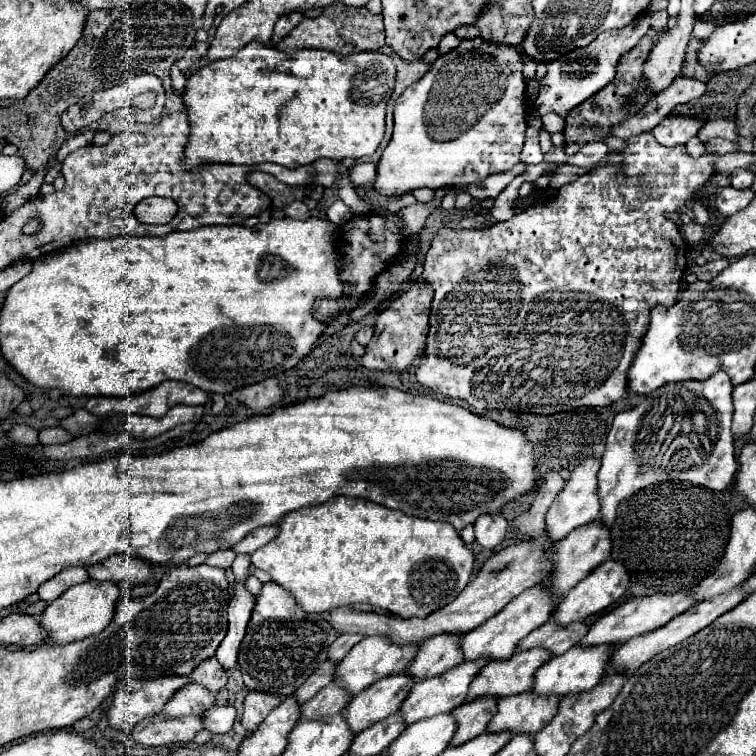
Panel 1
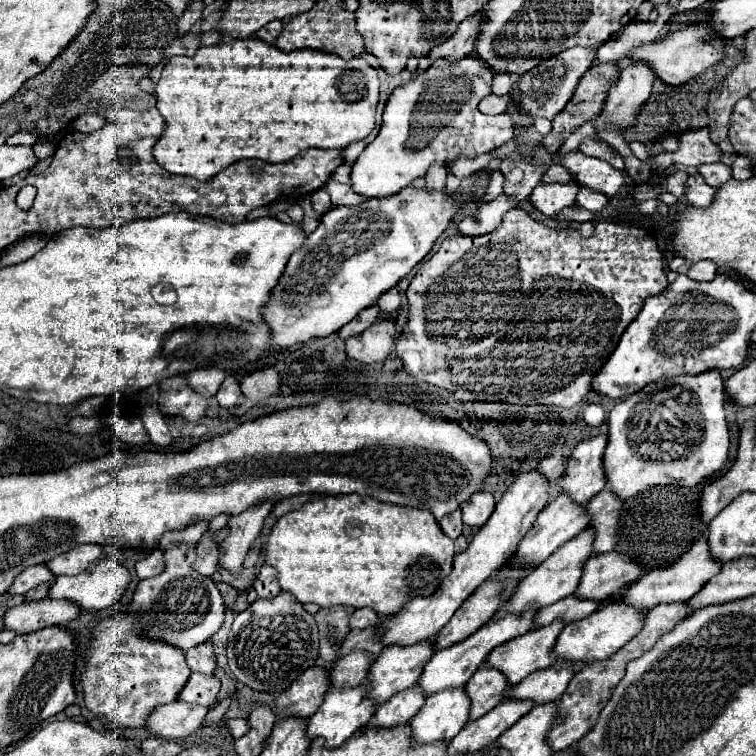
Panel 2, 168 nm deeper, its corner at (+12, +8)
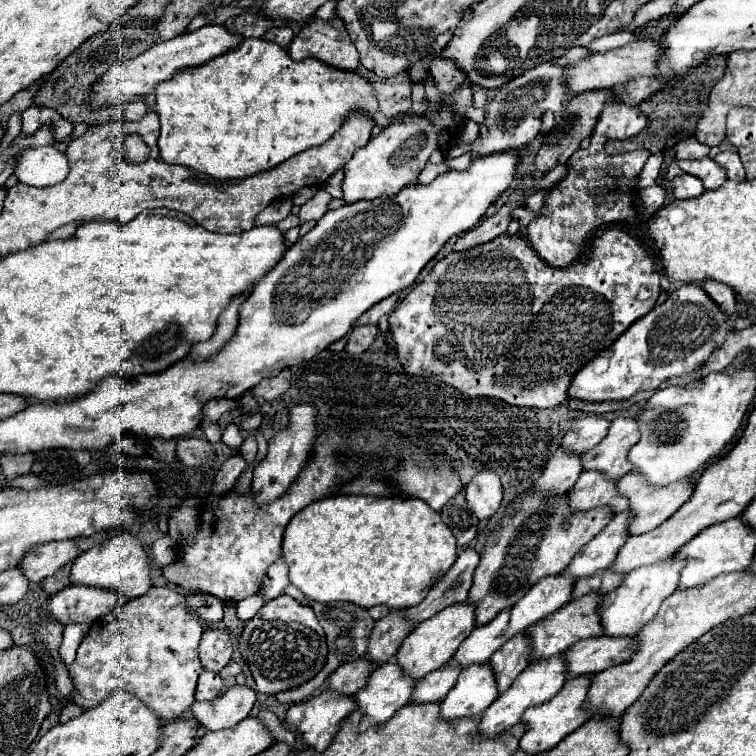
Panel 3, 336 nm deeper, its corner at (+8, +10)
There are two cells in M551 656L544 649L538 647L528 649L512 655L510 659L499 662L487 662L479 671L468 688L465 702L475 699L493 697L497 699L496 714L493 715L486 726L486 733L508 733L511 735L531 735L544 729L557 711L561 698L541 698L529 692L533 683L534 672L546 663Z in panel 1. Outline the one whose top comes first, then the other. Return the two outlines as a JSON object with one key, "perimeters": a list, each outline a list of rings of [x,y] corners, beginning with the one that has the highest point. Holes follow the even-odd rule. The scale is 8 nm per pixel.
{"perimeters":[[[[536,647],[504,661],[487,662],[470,683],[465,702],[485,697],[499,700],[529,692],[534,672],[549,659],[547,651]]],[[[530,692],[501,698],[485,732],[534,736],[554,718],[559,701],[561,698],[541,698]]]]}

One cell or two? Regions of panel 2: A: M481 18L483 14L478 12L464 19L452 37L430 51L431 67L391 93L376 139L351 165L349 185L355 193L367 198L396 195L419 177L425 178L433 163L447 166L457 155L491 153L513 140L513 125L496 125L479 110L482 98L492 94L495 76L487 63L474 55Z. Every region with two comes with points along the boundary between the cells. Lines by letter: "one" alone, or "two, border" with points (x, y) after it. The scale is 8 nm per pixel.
A: two, border (473, 55), (468, 55), (454, 61), (438, 58), (430, 65)

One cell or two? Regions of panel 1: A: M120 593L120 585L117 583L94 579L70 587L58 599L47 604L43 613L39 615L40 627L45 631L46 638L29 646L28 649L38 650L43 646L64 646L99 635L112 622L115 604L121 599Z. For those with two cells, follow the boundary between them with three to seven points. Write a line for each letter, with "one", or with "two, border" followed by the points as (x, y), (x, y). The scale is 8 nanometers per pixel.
A: one

